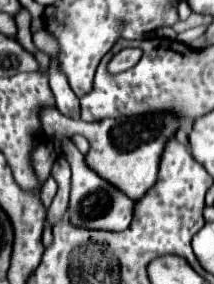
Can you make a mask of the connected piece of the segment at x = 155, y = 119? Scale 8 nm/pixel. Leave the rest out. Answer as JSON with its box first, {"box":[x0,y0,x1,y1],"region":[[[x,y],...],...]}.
{"box":[41,109,179,199],"region":[[[58,109],[41,111],[41,123],[45,136],[50,140],[60,140],[75,134],[85,135],[89,141],[89,151],[85,163],[97,171],[103,179],[109,179],[113,187],[125,191],[131,199],[141,199],[145,191],[153,187],[159,171],[159,157],[169,139],[175,137],[179,121],[167,113],[151,113],[141,117],[119,117],[103,119],[97,123],[85,123],[81,119],[63,117]]]}

